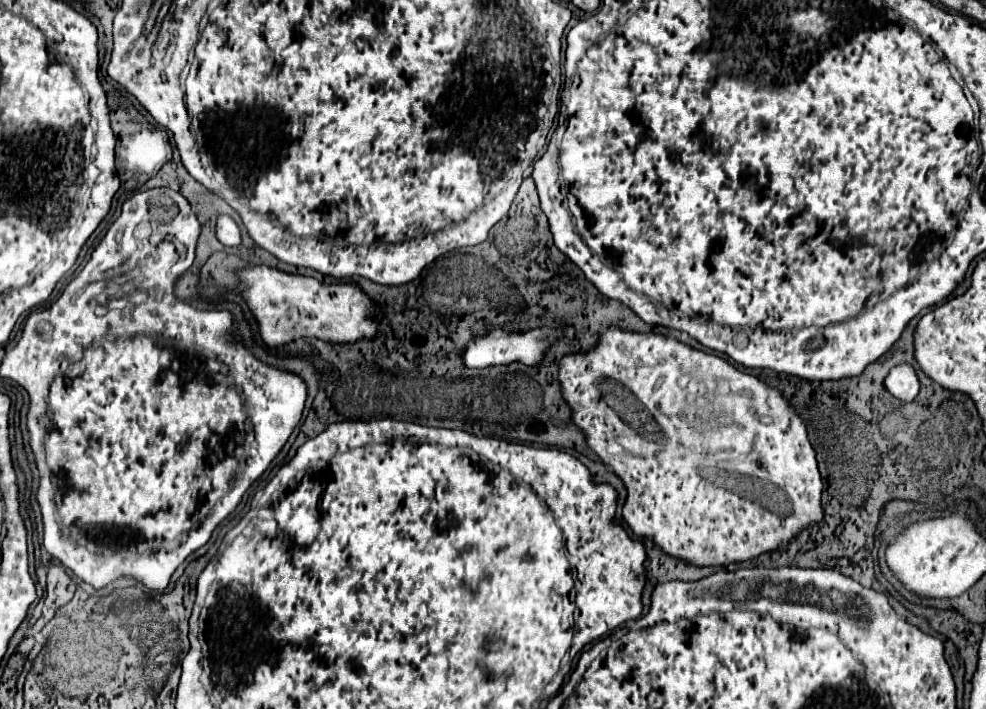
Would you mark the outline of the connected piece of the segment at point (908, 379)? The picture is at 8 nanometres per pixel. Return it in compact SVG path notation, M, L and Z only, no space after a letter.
M898 365L888 373L886 389L900 401L914 401L920 389L920 381L910 365Z

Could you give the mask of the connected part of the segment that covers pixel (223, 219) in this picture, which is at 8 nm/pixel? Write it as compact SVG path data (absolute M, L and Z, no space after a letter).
M218 215L216 217L216 235L218 235L220 243L224 243L228 247L238 247L240 245L240 229L238 229L236 221L228 215Z

